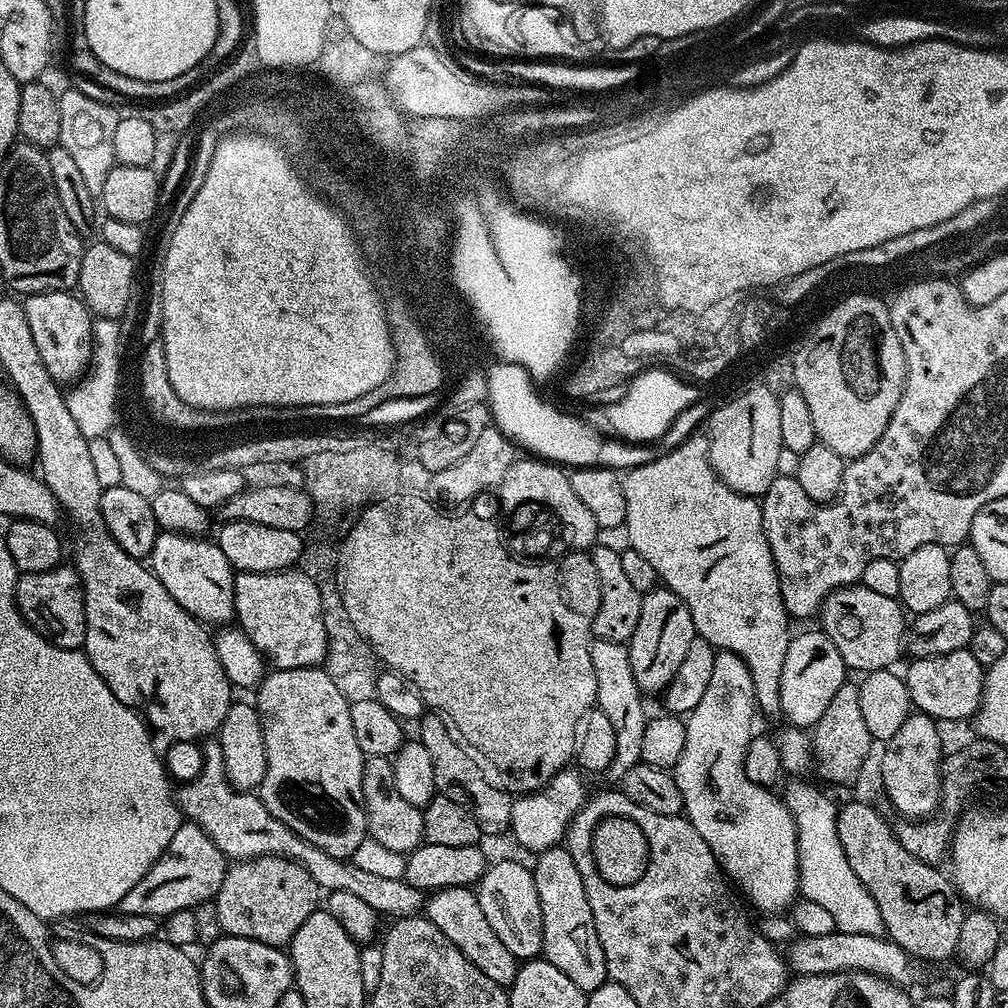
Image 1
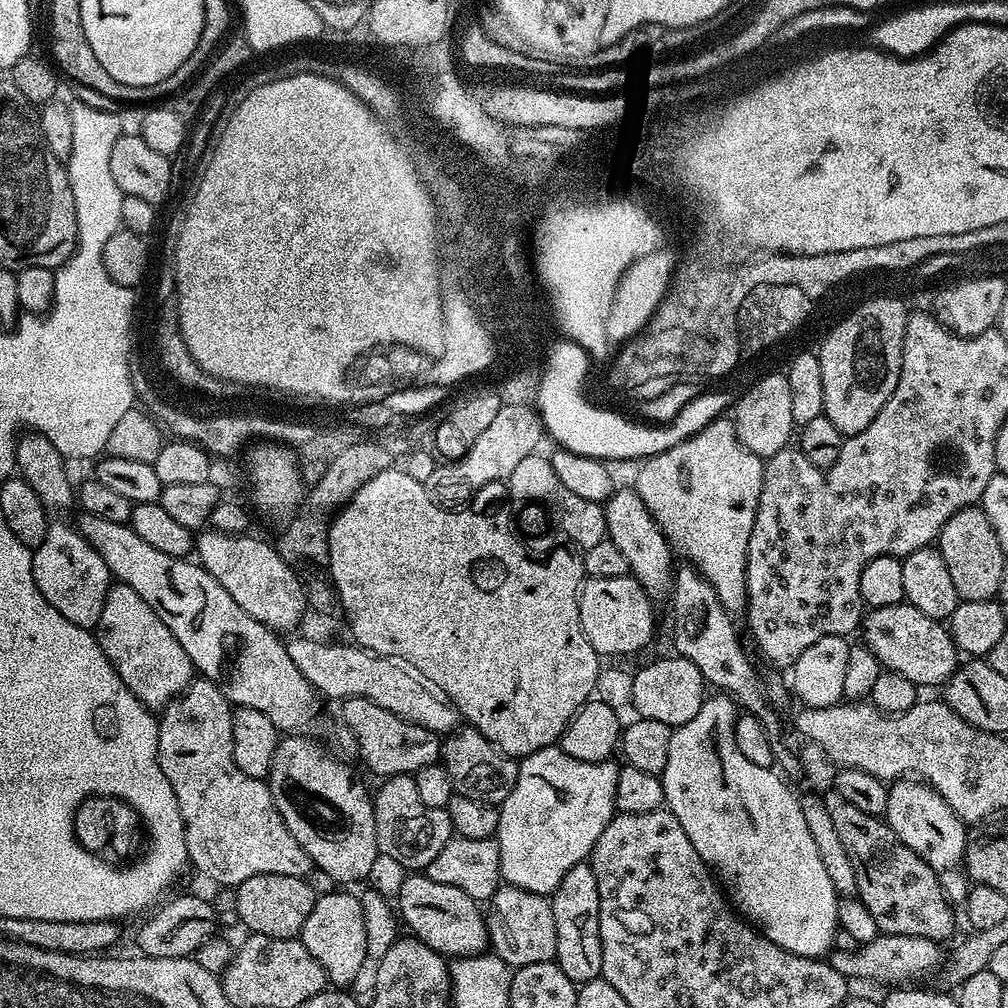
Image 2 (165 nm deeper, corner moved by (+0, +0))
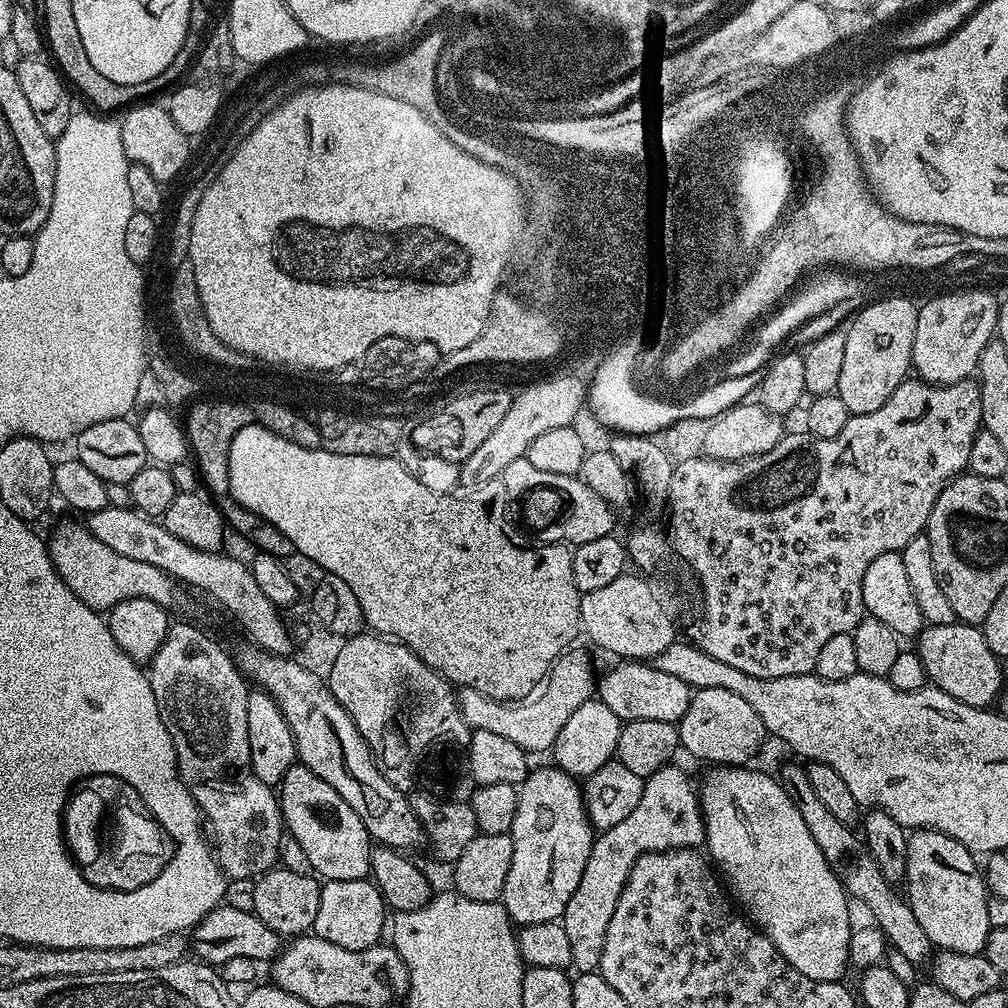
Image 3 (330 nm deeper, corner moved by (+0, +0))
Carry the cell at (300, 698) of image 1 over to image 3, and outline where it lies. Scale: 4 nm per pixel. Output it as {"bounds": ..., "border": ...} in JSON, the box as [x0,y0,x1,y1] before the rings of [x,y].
{"bounds":[278,762,373,880],"border":[[[297,762],[281,778],[278,799],[287,835],[302,846],[317,877],[324,880],[363,880],[369,875],[373,841],[366,826],[362,826],[362,818],[346,806],[334,786],[326,786],[318,774]]]}

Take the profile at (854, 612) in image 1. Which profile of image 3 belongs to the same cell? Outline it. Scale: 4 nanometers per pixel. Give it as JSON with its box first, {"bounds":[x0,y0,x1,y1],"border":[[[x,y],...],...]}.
{"bounds":[914,622,1005,708],"border":[[[963,622],[946,626],[930,624],[915,644],[914,651],[920,657],[929,681],[950,694],[950,698],[958,698],[958,702],[975,708],[988,708],[997,703],[1005,687],[1004,672],[1000,669],[1002,660],[992,653],[990,646],[986,646],[983,631],[977,625]]]}

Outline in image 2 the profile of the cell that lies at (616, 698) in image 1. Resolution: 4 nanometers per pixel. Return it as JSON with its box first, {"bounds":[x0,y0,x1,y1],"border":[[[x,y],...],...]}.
{"bounds":[494,746,621,897],"border":[[[559,746],[543,748],[519,761],[520,769],[518,770],[518,778],[514,782],[514,790],[510,790],[510,794],[498,806],[500,817],[498,818],[498,830],[494,839],[500,846],[500,878],[503,883],[513,884],[522,890],[530,890],[530,894],[551,897],[557,886],[562,882],[562,878],[566,878],[568,871],[574,866],[585,863],[591,857],[594,846],[598,842],[598,834],[602,834],[602,830],[606,830],[606,826],[612,821],[616,812],[616,787],[618,786],[618,774],[621,765],[619,763],[615,764],[614,761],[615,759],[609,758],[602,762],[582,762],[578,758],[565,756]]]}

